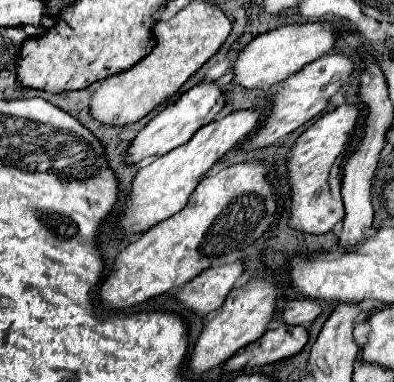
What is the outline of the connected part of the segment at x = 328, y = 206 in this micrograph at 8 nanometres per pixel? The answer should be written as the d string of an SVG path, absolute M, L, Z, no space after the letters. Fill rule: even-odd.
M342 104L332 112L322 114L312 126L308 126L292 144L286 158L288 184L292 192L292 208L288 216L288 226L304 234L326 234L336 222L342 220L342 196L340 196L340 176L338 166L348 154L352 132L358 126L360 110L352 104Z

